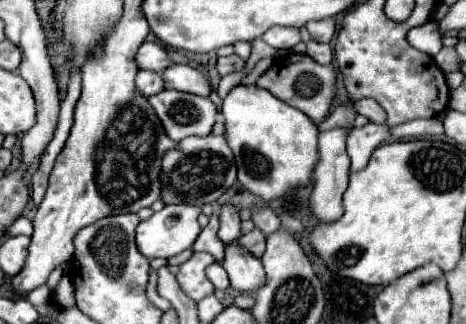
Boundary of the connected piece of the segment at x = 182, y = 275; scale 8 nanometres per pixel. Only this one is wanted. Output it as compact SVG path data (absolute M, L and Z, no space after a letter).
M196 252L188 262L180 266L180 272L176 274L178 284L182 286L184 294L188 294L194 302L200 302L200 298L210 296L214 292L212 282L206 278L206 268L214 262L214 256Z

